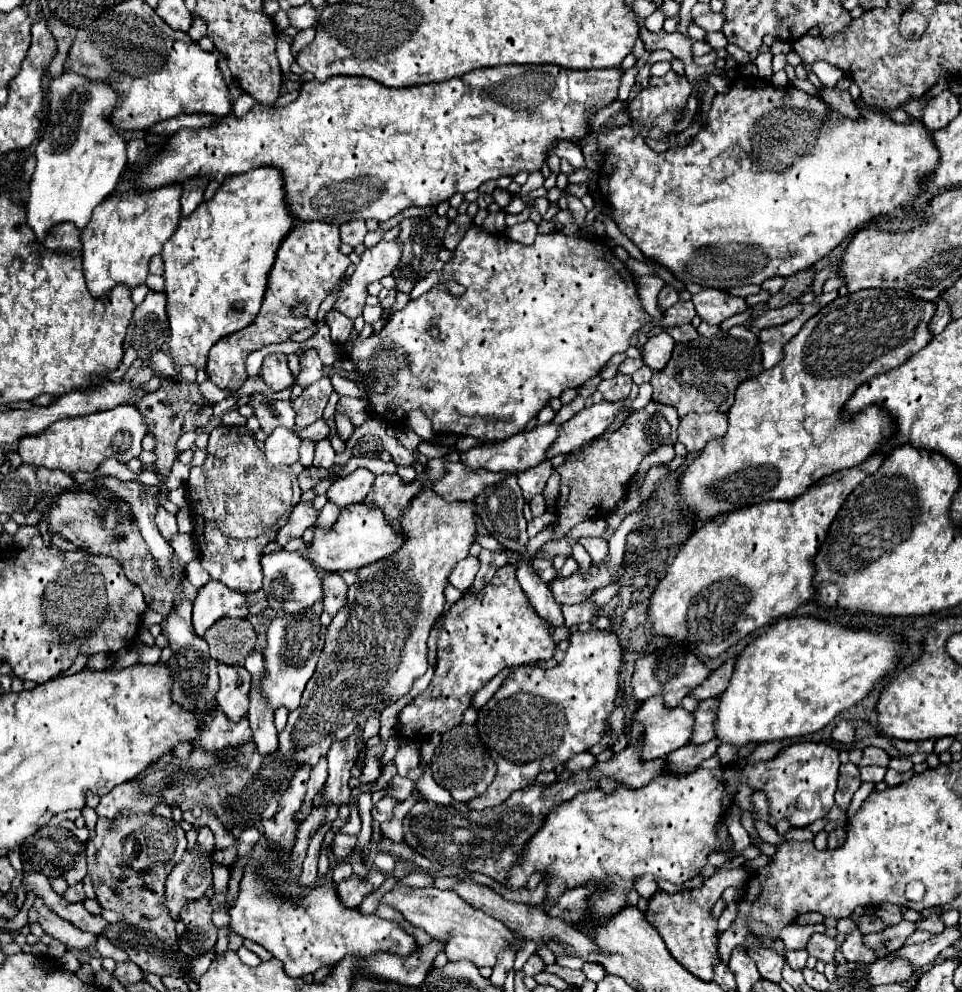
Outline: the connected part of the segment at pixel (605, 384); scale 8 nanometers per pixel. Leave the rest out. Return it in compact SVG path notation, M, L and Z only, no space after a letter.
M617 373L613 379L609 379L609 381L601 381L601 383L597 385L597 391L603 393L605 401L609 401L609 403L617 403L617 401L621 401L621 399L625 399L625 397L629 395L631 385L633 385L633 381L631 381L629 375L621 375L621 373Z

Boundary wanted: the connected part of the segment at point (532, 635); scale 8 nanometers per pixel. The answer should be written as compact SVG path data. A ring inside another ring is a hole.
M503 565L483 591L463 593L449 611L441 613L435 675L429 687L399 713L399 725L403 729L417 729L417 737L445 733L463 721L463 713L469 709L473 695L501 669L533 665L553 657L557 645L551 637L551 625L533 611L527 595L519 587L515 571L517 565Z

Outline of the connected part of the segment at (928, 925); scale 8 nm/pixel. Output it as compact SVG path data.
M935 913L935 915L931 915L931 917L918 922L917 924L919 929L928 931L932 934L941 933L941 931L945 929L945 925L939 921L939 913Z

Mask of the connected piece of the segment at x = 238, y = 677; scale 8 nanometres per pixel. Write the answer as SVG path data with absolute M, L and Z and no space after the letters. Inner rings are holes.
M219 663L219 679L221 679L221 687L217 693L217 703L229 719L239 721L249 707L251 675L241 665Z

